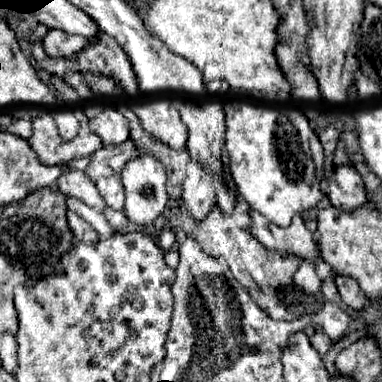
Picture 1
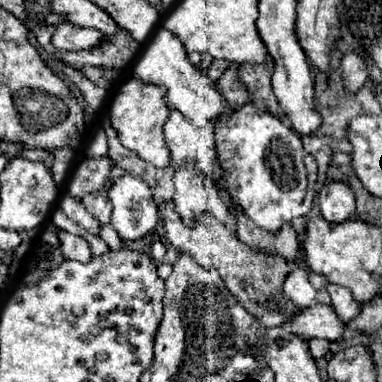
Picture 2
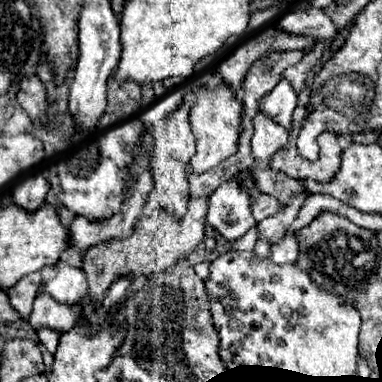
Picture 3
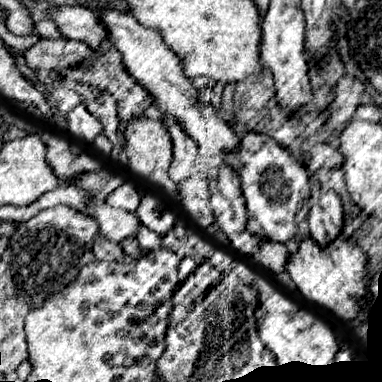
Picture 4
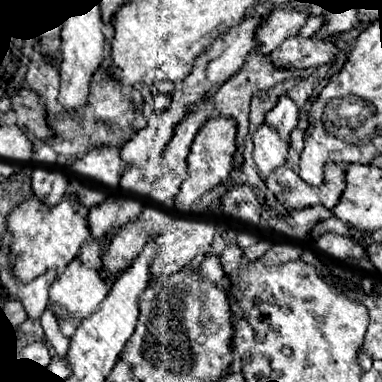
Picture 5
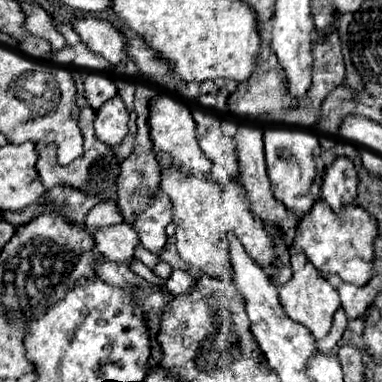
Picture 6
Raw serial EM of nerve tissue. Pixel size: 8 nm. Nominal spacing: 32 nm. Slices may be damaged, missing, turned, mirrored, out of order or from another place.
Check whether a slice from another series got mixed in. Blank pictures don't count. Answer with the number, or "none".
none

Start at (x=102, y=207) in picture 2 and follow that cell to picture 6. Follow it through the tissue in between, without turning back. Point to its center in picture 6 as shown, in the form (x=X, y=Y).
(x=106, y=214)

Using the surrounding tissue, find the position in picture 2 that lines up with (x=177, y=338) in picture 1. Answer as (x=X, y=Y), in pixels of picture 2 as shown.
(x=168, y=343)

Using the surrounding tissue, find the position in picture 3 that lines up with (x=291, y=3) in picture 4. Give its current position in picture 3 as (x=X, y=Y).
(x=90, y=5)

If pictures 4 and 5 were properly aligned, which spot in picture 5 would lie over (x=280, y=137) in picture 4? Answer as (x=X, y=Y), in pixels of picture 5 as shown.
(x=85, y=145)

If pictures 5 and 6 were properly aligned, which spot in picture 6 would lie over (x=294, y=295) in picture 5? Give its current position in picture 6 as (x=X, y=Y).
(x=95, y=307)

